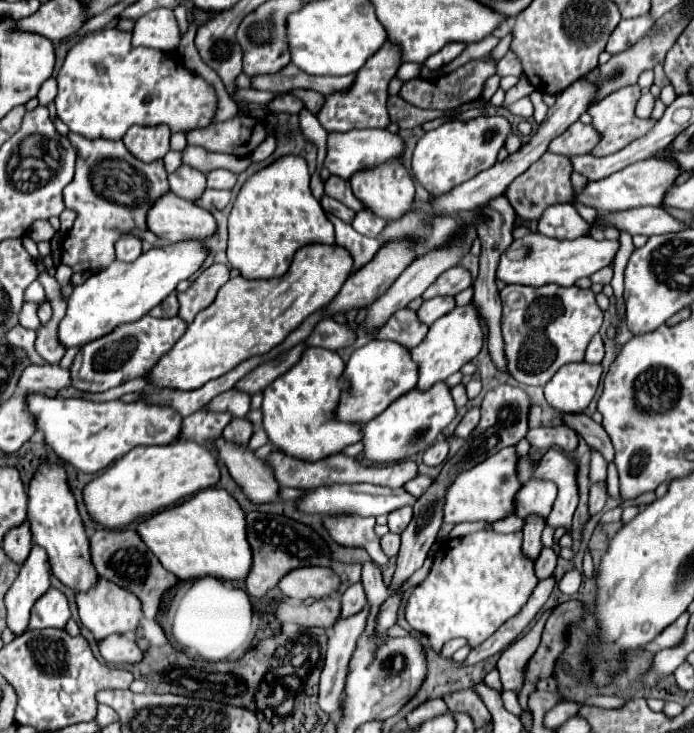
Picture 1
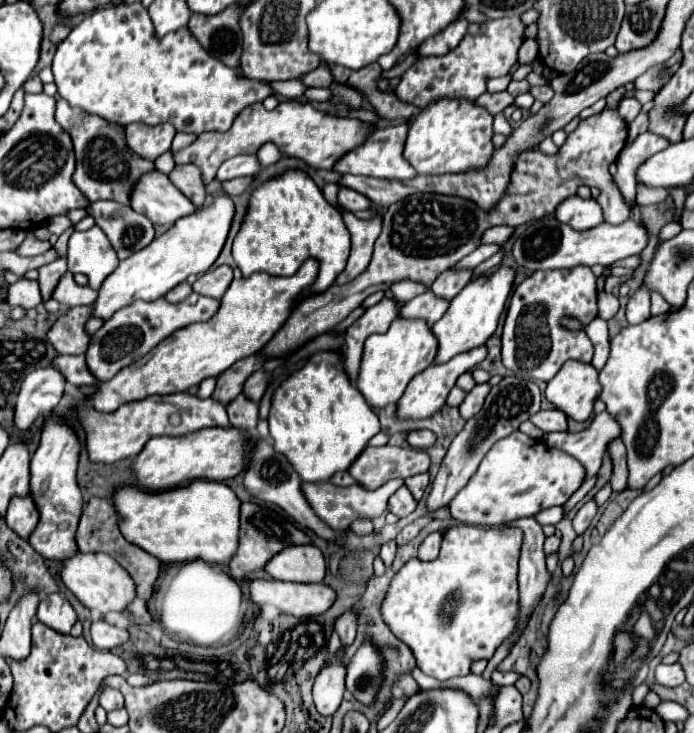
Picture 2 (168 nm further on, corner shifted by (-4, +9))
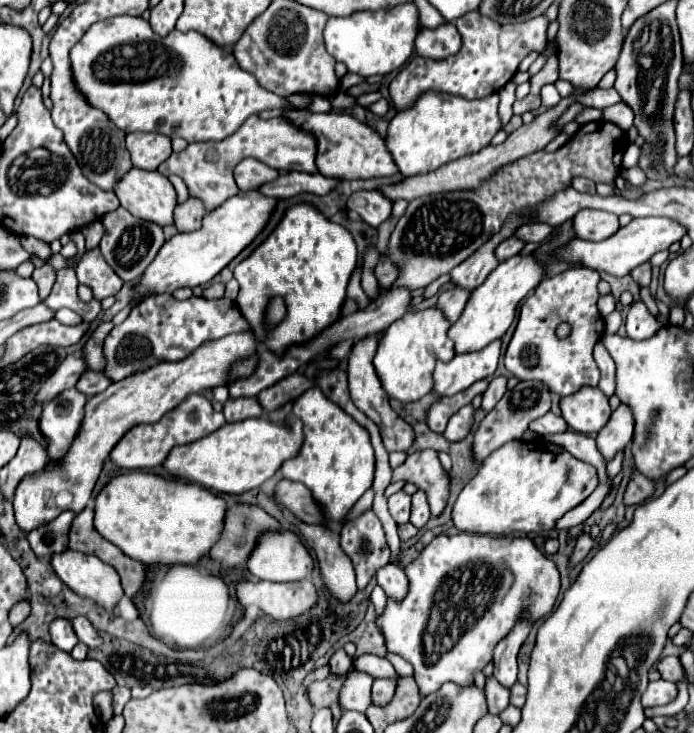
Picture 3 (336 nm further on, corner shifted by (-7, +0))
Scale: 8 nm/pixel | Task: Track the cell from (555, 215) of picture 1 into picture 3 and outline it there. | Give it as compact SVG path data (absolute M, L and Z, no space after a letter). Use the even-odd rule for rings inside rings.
M582 209L580 213L576 213L572 223L574 223L574 233L586 241L608 239L620 227L618 217L614 213L604 213L596 209Z

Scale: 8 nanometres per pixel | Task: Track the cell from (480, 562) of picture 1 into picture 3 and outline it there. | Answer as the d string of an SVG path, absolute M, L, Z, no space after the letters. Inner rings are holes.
M462 533L460 535L438 535L428 547L424 547L420 557L414 559L404 571L406 571L406 577L408 577L408 593L400 601L396 601L396 599L386 601L386 607L384 607L382 615L376 617L376 627L384 635L388 651L404 657L414 667L414 679L418 683L418 689L420 689L422 697L440 689L448 681L452 681L456 685L474 685L474 673L482 671L488 663L492 663L492 659L494 659L492 649L496 647L496 643L502 637L508 635L508 631L516 623L520 611L528 609L530 617L536 621L536 619L540 619L540 617L544 617L552 611L552 607L556 603L556 597L558 597L558 591L560 591L560 573L558 573L556 565L542 551L538 551L534 541L528 539L528 537L490 537L490 535L468 535L468 533L464 533L464 535Z

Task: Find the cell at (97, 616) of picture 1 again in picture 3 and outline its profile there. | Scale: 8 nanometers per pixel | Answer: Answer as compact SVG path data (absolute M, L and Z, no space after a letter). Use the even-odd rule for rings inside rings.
M68 549L66 553L58 553L58 555L52 557L52 567L54 567L56 575L62 579L64 585L68 585L80 597L86 597L86 599L94 601L96 605L100 605L106 611L114 611L120 597L124 597L124 589L120 585L118 573L108 563L100 561L98 557L76 553L76 551Z

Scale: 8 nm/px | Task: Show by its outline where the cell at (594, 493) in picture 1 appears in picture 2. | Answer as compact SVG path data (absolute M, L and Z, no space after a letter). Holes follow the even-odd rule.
M589 500L585 506L581 506L581 510L575 514L575 518L573 518L573 528L575 528L575 532L577 534L583 534L589 526L591 526L591 520L593 520L593 516L597 514L597 506L595 506L595 502L593 500Z

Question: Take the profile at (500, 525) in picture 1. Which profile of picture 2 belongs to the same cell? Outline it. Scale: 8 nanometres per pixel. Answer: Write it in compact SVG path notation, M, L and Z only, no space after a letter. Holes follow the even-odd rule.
M553 506L553 508L545 510L545 512L539 512L535 518L537 518L537 522L541 526L545 526L545 524L557 524L563 518L563 506Z

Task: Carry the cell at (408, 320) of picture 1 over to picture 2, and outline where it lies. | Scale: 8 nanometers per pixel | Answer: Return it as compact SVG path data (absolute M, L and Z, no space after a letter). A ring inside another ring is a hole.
M427 290L425 294L409 300L399 314L405 318L425 318L429 324L435 324L447 312L447 308L449 300L439 298L431 290Z

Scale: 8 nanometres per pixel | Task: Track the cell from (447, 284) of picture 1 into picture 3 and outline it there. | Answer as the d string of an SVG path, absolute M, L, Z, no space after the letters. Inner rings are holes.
M510 237L510 239L502 241L502 243L496 247L496 259L502 263L502 261L506 261L508 257L514 257L514 255L518 255L522 247L524 247L524 243L522 243L520 239L516 241L516 237Z

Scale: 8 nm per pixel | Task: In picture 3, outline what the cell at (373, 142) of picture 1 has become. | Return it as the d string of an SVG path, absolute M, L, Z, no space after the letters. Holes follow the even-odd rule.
M252 115L244 121L244 125L224 141L204 141L204 143L190 143L184 151L172 153L158 171L162 175L178 175L188 187L188 193L194 197L200 197L206 205L206 211L216 209L222 205L228 197L238 193L238 187L234 183L232 171L236 163L240 163L246 157L254 157L262 163L266 163L272 169L284 169L284 171L304 171L304 173L316 173L316 149L318 141L312 133L306 129L300 129L292 125L284 115L274 119L260 119L258 115Z

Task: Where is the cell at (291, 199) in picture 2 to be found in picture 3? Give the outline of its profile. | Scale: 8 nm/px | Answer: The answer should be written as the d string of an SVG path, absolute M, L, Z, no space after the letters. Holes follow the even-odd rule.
M312 203L290 205L272 235L236 265L234 279L240 283L236 305L260 337L260 333L264 333L262 321L268 299L282 297L286 301L288 313L284 321L262 337L270 349L280 353L292 343L312 339L338 319L346 299L346 285L356 263L358 249L346 227L324 217Z

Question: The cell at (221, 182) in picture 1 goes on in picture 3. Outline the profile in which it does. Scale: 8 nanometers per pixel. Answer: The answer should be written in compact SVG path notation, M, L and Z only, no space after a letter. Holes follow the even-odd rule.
M244 159L236 165L234 169L234 181L240 191L252 191L260 187L262 183L268 183L278 177L278 171L264 165L262 161L256 159Z

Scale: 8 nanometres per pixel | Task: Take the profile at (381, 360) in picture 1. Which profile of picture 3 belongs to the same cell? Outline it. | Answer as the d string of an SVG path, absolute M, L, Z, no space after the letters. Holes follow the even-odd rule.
M428 307L406 313L404 317L400 317L400 321L394 321L386 329L374 355L374 369L390 399L396 399L400 403L414 403L430 393L436 361L448 363L454 357L454 343L446 335L448 327L450 323L444 319L444 315L436 307Z

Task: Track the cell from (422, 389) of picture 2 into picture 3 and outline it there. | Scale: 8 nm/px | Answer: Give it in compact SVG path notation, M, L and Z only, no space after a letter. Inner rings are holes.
M494 341L486 345L486 349L476 353L464 353L456 355L448 363L436 363L434 369L434 387L432 393L438 397L452 397L464 389L468 389L472 383L490 377L496 371L500 355L500 341Z

